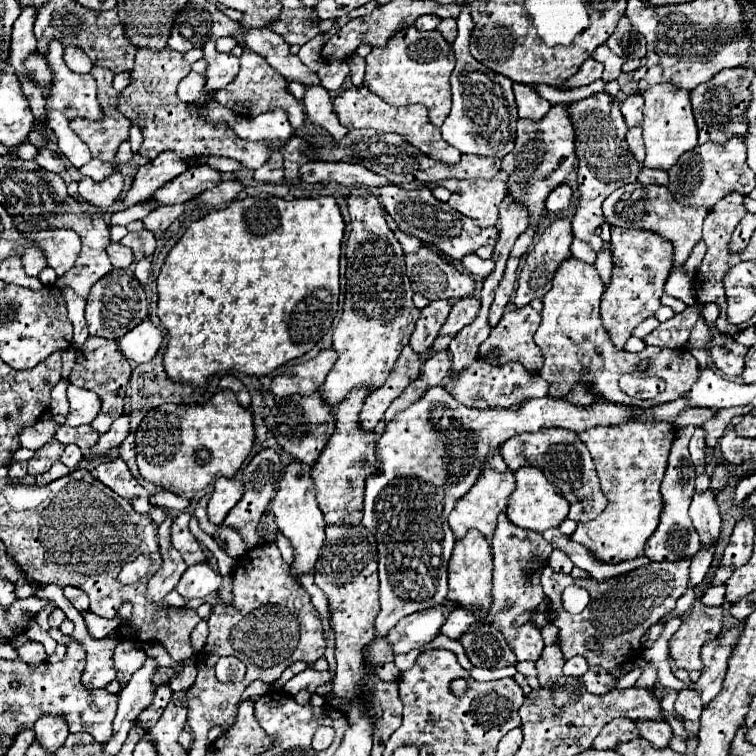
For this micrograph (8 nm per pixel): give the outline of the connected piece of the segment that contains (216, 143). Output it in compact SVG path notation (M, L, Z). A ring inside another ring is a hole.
M165 48L161 52L139 50L135 56L135 66L131 70L131 82L119 96L119 110L143 130L143 144L139 148L141 156L157 158L161 152L171 150L177 158L193 158L197 154L215 154L235 158L249 170L261 168L269 160L269 146L265 142L249 142L235 136L225 124L209 124L195 118L187 104L175 94L175 88L183 76L189 74L189 62L183 60L181 52Z

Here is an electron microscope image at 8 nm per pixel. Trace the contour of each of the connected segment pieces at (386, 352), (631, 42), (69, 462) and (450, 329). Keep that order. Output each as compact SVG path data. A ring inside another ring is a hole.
M355 190L347 196L347 208L351 216L351 232L345 252L347 292L343 316L333 332L333 350L339 358L321 388L323 402L333 410L355 386L367 386L371 392L383 386L419 318L419 308L415 308L411 300L413 290L405 274L401 244L389 230L375 194Z
M623 16L617 24L617 30L611 34L611 38L605 42L617 56L623 60L627 58L645 58L645 38L633 28L633 24Z
M67 444L59 460L61 460L65 466L69 466L71 470L75 470L75 468L79 468L79 462L83 460L83 454L81 454L81 450L79 450L77 446L73 446L73 444Z
M463 298L463 300L457 300L447 316L447 322L443 324L443 328L439 330L439 336L445 336L445 334L457 334L463 326L471 324L475 318L477 318L477 312L481 308L481 302L477 298Z

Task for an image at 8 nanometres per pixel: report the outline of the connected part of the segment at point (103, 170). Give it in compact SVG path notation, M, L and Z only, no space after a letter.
M91 160L89 164L85 164L79 172L83 176L91 176L93 180L103 180L107 178L111 172L115 172L117 166L113 162L101 162L101 160Z

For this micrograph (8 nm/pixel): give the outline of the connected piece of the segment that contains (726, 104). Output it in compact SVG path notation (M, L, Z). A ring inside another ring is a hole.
M745 66L721 70L719 74L715 74L715 78L711 78L711 82L703 82L695 90L691 90L693 114L695 114L697 128L699 128L699 144L705 144L709 140L723 144L733 134L745 136L747 122L743 118L743 112L751 100L749 84L753 80L753 74L755 72L751 68L745 68Z

